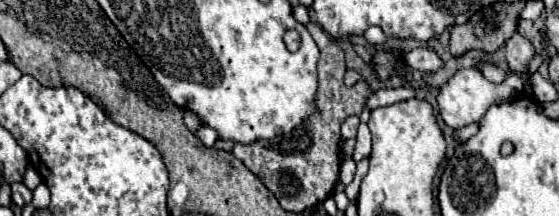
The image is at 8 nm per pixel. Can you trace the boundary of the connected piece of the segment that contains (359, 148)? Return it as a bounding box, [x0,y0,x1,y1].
[352,123,372,163]

